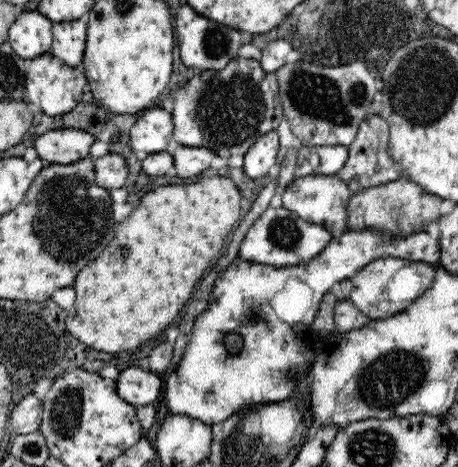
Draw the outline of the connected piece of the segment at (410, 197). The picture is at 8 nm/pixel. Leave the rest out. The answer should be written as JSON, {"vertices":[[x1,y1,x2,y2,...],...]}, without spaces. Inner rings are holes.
{"vertices":[[406,178,364,188,350,197,347,230,361,231,365,227,372,227,379,231,386,231,390,235,407,235,407,233,423,231,430,223,440,218,438,212,441,200,438,195,423,191,423,187]]}

